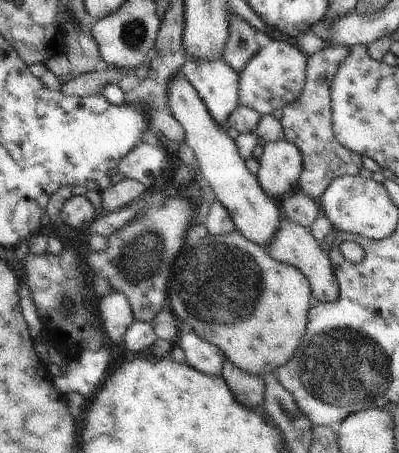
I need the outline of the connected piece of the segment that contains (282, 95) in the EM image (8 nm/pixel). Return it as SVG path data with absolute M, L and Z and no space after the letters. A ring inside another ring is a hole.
M272 40L256 53L239 74L238 104L254 109L261 115L272 115L274 110L283 110L301 95L305 85L306 65L307 57L290 42Z

